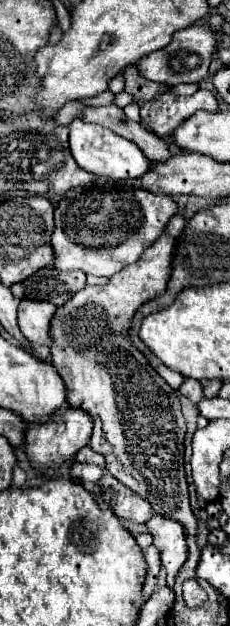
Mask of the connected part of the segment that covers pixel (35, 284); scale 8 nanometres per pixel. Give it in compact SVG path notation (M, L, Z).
M46 266L26 278L22 282L24 296L30 300L44 300L52 302L56 306L66 304L74 292L82 290L86 286L86 274L80 270L72 272L56 272L52 266Z

